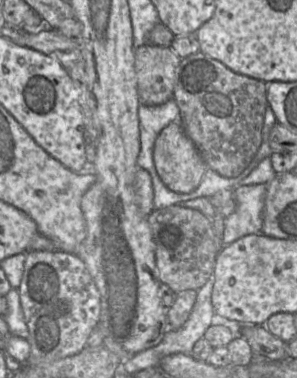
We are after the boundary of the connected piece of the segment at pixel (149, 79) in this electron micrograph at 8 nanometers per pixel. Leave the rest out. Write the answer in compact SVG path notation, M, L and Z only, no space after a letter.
M145 44L135 48L134 68L140 103L159 106L173 98L180 58L171 47Z

